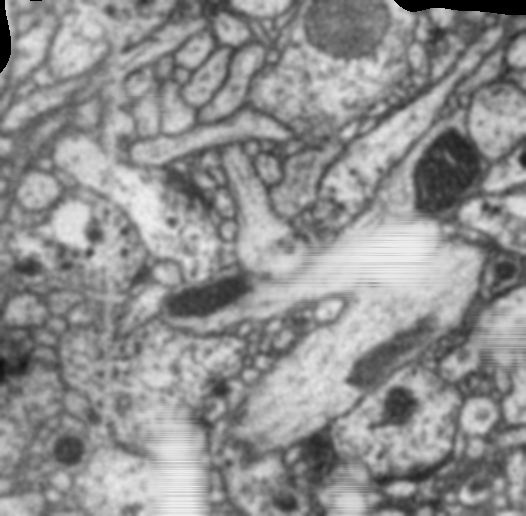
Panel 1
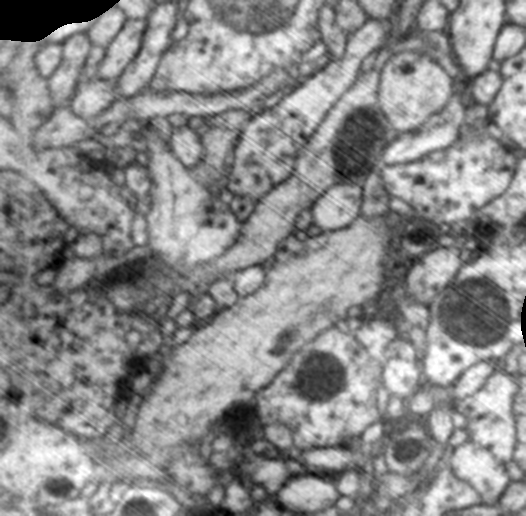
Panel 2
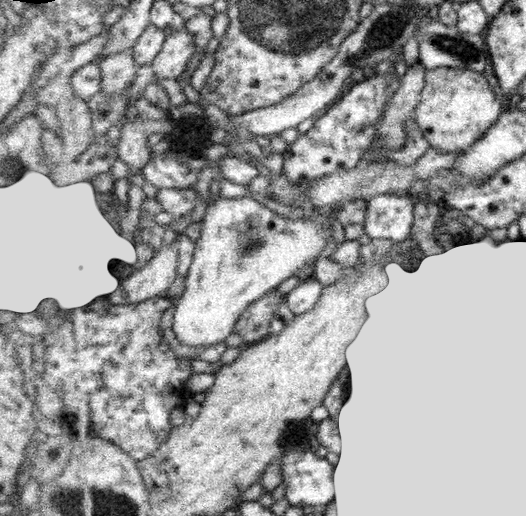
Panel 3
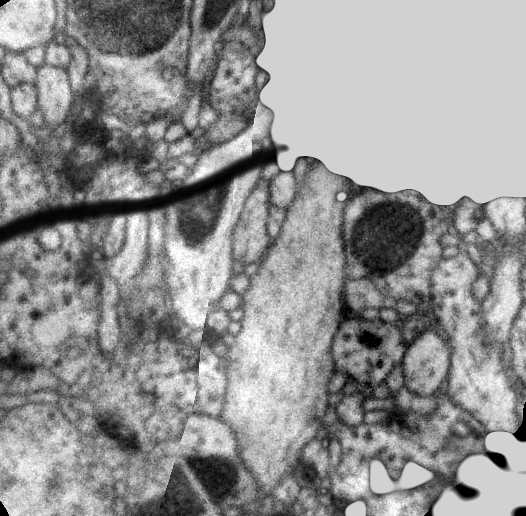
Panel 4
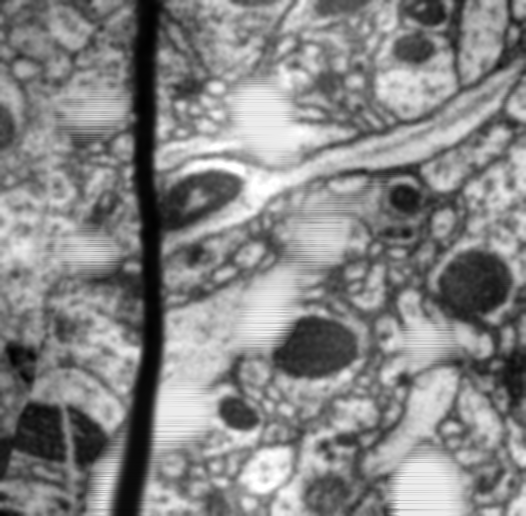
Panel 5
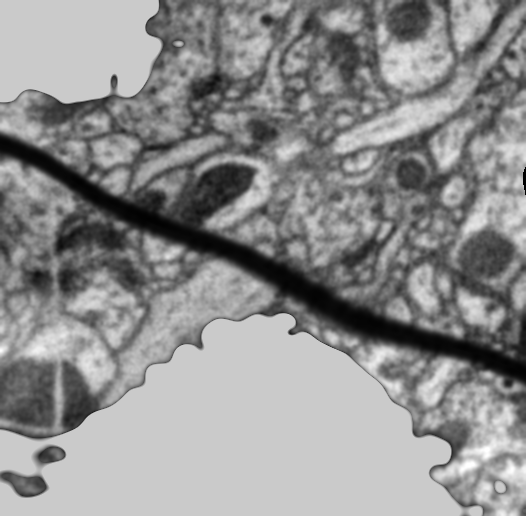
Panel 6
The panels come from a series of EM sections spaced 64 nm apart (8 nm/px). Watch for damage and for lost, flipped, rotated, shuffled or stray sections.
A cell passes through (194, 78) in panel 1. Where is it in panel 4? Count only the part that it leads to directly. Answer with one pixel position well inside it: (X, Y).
(56, 91)

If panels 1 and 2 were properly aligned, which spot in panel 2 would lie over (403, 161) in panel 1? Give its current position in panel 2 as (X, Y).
(316, 131)

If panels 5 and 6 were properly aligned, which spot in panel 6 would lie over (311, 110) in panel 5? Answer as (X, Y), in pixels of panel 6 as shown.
(319, 96)

